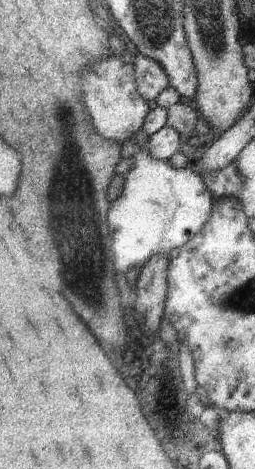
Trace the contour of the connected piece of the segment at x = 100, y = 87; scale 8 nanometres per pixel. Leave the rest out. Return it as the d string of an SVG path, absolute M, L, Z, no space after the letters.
M125 47L120 56L114 57L110 52L103 62L93 64L83 72L85 102L93 116L95 128L106 139L113 139L120 143L141 134L150 110L147 100L143 98L138 89L137 66L134 64L134 56Z

